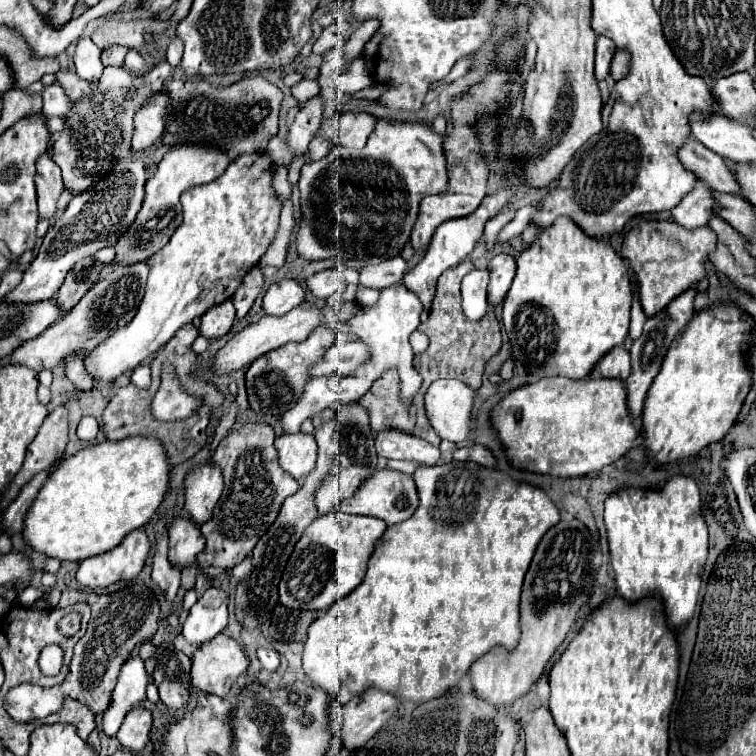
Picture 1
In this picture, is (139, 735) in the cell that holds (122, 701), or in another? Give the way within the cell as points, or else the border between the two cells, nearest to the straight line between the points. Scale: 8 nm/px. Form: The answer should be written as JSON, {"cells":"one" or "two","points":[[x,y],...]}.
{"cells":"two","points":[[116,737],[116,734],[118,734],[119,732],[119,727],[122,725],[123,719],[126,717],[126,714],[132,708],[141,705]]}

